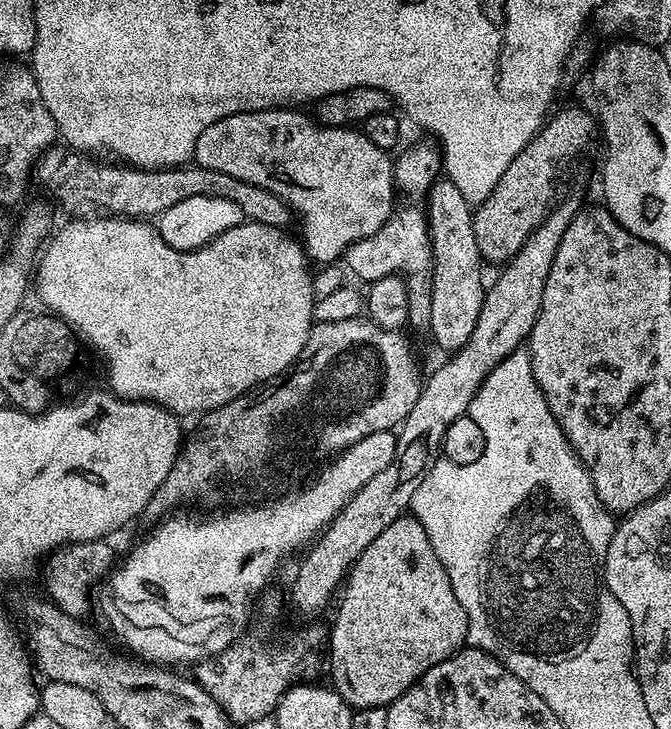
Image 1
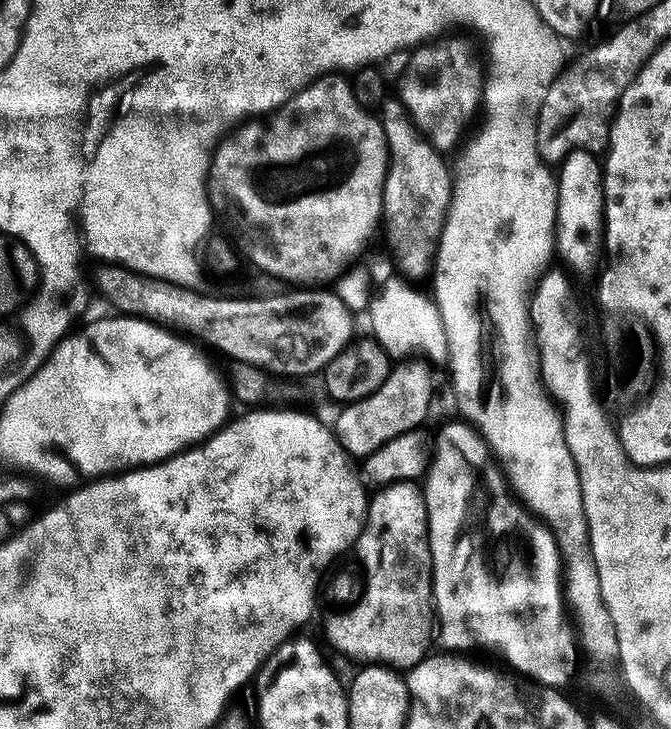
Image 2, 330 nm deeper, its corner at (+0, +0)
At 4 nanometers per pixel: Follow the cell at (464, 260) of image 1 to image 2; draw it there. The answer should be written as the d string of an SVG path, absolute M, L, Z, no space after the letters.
M388 98L378 108L380 125L384 127L388 143L388 177L384 179L384 211L382 228L388 231L388 248L400 267L399 275L412 282L420 282L424 275L431 273L436 258L436 245L440 231L444 229L444 219L448 217L448 203L452 201L453 173L444 165L445 157L424 139L411 114L398 98Z

